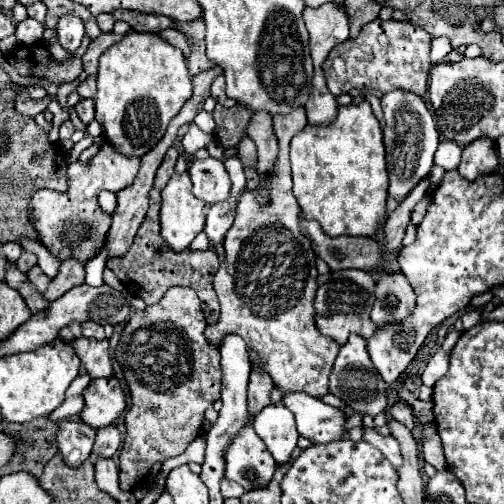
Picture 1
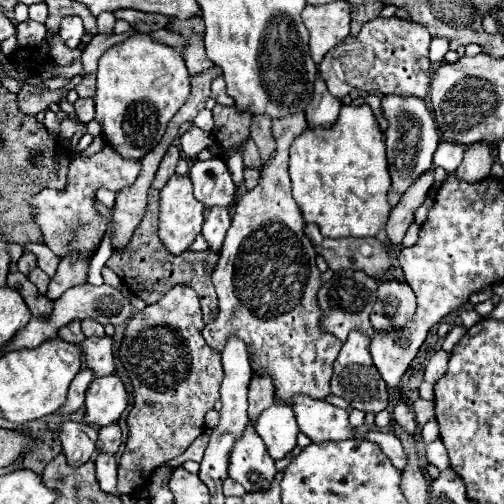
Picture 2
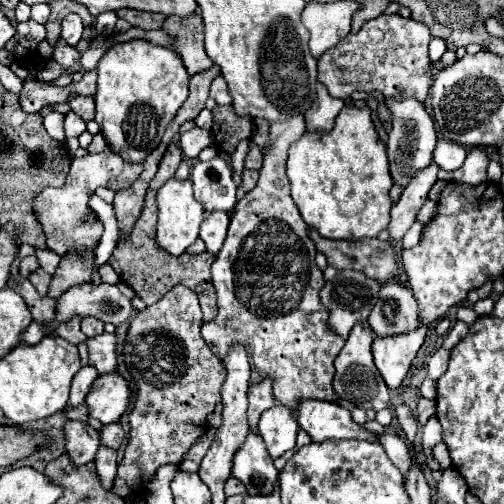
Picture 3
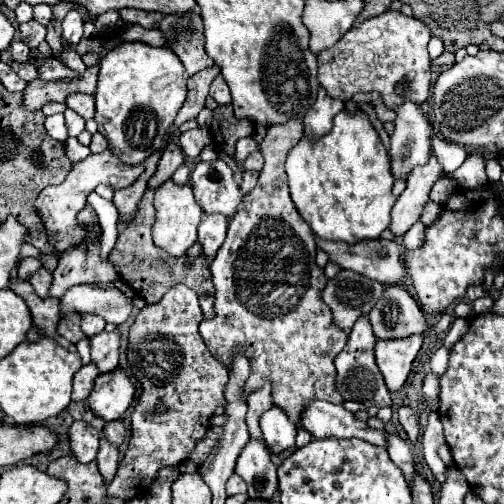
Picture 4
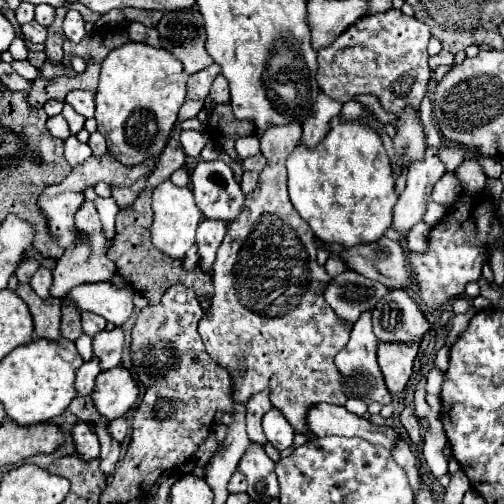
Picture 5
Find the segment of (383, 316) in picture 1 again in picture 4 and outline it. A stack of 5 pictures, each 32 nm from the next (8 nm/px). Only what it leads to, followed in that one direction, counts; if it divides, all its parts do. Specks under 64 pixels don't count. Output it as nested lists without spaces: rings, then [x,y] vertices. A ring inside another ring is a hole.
[[[404,288],[384,290],[384,296],[370,310],[370,324],[380,340],[400,340],[428,330],[418,302]]]

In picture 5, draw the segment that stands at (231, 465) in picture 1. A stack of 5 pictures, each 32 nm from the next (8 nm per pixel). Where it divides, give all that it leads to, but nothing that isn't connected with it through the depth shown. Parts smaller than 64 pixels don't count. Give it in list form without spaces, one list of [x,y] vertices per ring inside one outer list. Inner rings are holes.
[[[250,444],[248,452],[238,464],[248,480],[248,496],[256,502],[270,502],[278,498],[278,480],[274,474],[274,462],[268,458],[260,444]]]

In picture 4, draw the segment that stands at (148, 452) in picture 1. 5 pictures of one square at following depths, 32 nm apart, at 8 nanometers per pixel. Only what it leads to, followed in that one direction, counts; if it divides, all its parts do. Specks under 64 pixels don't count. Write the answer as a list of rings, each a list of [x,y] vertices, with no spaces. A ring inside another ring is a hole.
[[[184,284],[172,286],[164,298],[158,304],[150,304],[142,308],[130,328],[130,342],[128,342],[128,362],[136,376],[136,380],[142,384],[142,396],[132,412],[132,438],[128,444],[128,450],[124,454],[124,460],[118,464],[118,472],[112,478],[112,482],[106,486],[106,494],[110,498],[120,498],[124,502],[144,496],[152,482],[158,478],[160,468],[166,466],[180,466],[184,460],[188,460],[194,446],[206,436],[210,428],[210,418],[214,416],[216,408],[226,408],[226,384],[228,384],[228,370],[210,356],[206,344],[202,342],[198,334],[198,324],[204,318],[198,296],[192,292],[192,288]]]

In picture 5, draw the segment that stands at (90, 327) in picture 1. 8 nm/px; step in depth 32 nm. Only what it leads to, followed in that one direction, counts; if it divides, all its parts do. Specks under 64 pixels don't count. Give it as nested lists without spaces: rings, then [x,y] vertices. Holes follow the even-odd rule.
[[[82,312],[82,330],[90,336],[102,332],[106,328],[106,320],[102,316],[96,316],[92,312]]]

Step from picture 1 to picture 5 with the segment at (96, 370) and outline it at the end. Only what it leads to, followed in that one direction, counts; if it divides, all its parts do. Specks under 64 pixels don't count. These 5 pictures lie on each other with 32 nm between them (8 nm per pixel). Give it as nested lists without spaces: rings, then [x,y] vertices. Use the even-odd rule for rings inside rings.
[[[102,330],[94,336],[94,356],[100,360],[102,370],[114,368],[122,362],[122,350],[124,350],[124,330]]]

